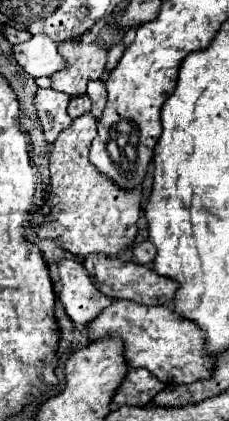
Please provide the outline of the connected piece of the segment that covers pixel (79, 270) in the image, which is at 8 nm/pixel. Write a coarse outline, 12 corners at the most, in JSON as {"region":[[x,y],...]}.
{"region":[[62,260],[60,300],[78,326],[114,302],[94,286],[84,264]]}

